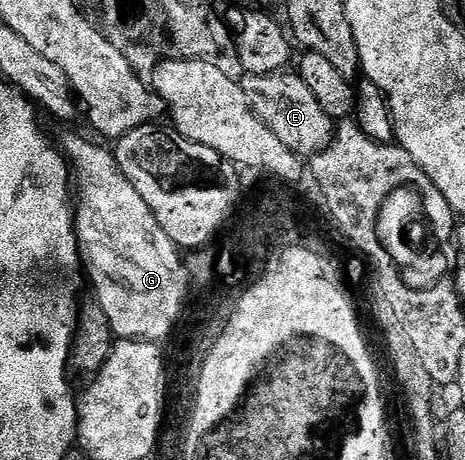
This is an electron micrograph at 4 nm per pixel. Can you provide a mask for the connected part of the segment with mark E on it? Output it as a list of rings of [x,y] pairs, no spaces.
[[[281,70],[271,72],[268,76],[245,75],[244,80],[239,81],[239,86],[256,117],[274,132],[282,146],[301,158],[311,158],[331,140],[334,121],[326,114],[326,110],[322,110],[322,106],[318,106],[318,98],[314,98],[310,86],[302,82],[300,75],[292,73],[291,76],[290,73],[291,71]]]

